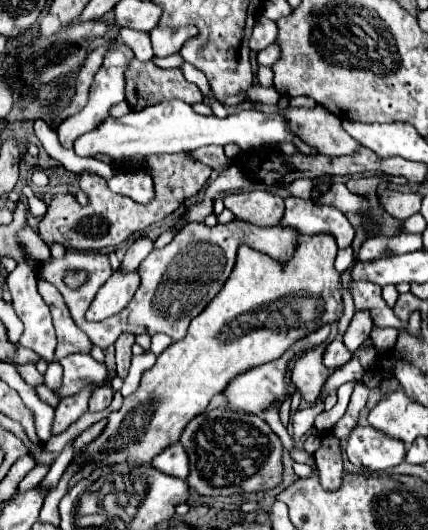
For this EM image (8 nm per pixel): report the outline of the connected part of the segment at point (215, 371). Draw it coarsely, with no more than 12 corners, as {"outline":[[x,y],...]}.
{"outline":[[329,234],[241,246],[79,468],[151,462],[231,378],[343,314]]}

